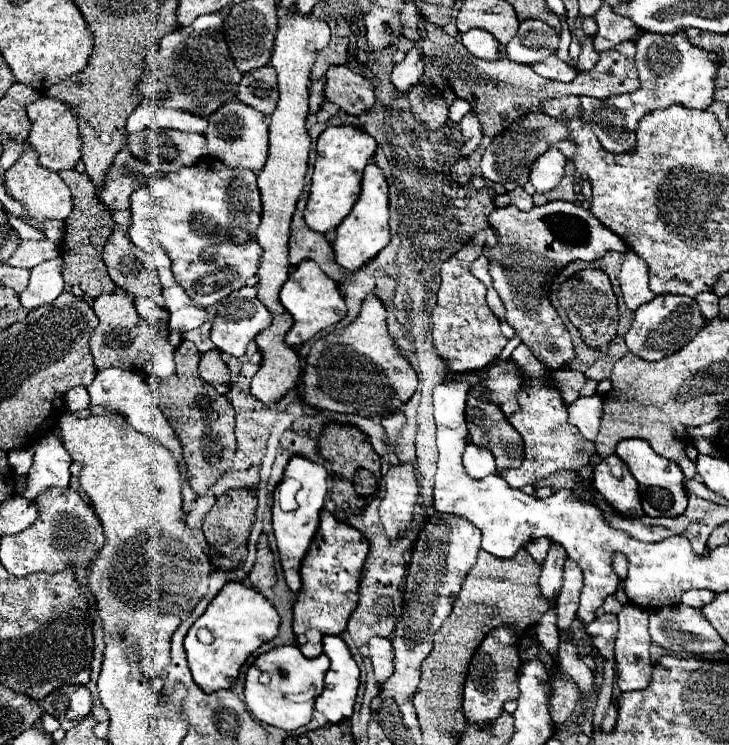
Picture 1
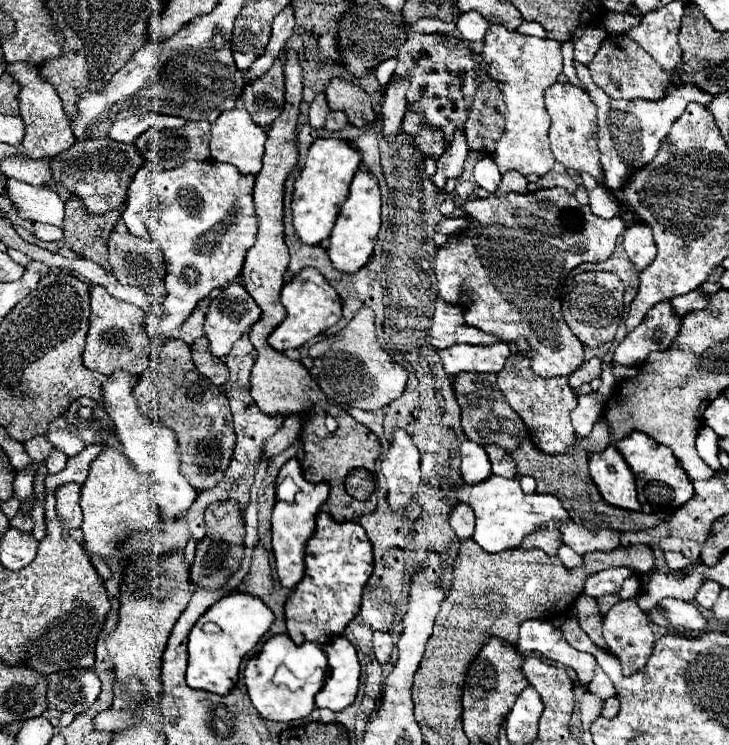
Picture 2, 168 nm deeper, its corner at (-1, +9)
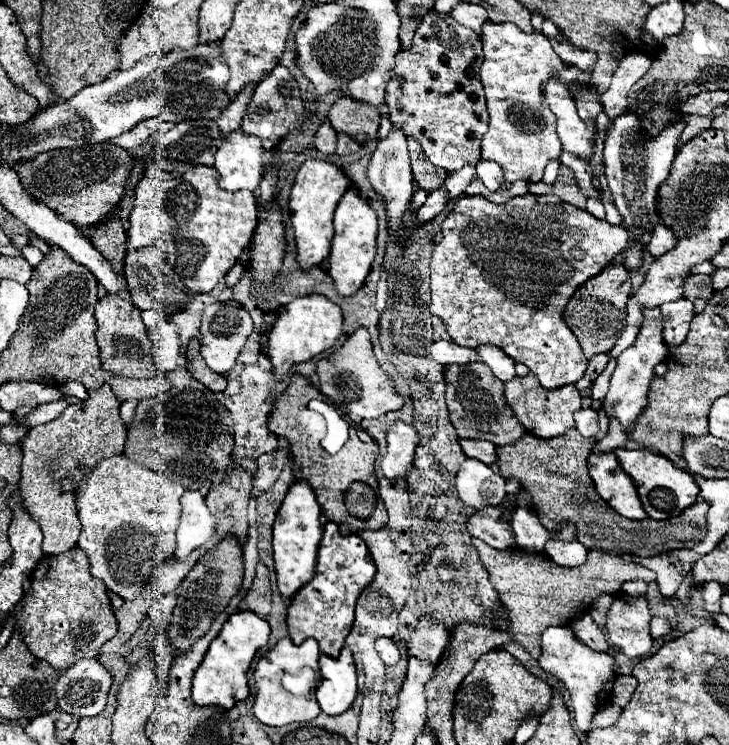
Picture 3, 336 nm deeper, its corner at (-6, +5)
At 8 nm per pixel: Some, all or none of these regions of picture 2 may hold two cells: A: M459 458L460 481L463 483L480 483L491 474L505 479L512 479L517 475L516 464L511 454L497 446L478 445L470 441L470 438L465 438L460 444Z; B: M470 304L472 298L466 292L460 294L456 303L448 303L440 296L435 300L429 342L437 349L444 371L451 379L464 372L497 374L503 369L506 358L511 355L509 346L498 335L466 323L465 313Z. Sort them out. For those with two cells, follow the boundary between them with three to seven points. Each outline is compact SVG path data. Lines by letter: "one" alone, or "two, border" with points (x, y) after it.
A: two, border (485, 446), (489, 460), (492, 473)
B: two, border (502, 342), (489, 345), (457, 343), (437, 350)

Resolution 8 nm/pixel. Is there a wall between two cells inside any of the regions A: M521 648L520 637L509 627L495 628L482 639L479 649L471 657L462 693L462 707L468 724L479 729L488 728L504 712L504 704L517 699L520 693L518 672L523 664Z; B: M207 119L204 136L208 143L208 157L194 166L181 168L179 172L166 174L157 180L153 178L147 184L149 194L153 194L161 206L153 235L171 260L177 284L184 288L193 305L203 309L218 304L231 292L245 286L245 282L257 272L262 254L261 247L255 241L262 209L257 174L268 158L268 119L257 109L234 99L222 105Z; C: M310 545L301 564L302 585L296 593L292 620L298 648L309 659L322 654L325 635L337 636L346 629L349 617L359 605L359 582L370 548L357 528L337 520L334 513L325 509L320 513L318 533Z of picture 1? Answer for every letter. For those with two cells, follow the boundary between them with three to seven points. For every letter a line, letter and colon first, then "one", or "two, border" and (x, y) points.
A: one
B: two, border (208, 157), (215, 157), (231, 168), (251, 169), (256, 174)
C: one

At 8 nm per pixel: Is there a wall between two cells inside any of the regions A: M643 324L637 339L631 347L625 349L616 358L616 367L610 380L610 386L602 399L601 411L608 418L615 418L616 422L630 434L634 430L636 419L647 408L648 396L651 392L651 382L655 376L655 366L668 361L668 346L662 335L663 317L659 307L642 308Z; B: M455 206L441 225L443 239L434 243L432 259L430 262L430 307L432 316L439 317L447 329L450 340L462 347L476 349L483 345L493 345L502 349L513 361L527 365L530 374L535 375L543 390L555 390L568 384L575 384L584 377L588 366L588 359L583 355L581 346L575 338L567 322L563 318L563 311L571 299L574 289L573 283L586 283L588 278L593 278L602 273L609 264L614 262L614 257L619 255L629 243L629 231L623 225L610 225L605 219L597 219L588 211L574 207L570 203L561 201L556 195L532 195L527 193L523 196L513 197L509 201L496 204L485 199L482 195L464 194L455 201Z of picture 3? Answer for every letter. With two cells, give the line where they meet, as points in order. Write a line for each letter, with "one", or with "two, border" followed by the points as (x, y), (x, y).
A: one
B: one

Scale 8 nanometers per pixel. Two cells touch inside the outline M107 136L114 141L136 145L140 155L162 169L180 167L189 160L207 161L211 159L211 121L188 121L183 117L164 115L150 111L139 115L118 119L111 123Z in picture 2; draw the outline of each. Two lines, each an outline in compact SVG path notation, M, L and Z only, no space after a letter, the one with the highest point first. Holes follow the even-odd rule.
M150 111L142 112L139 115L118 119L111 123L107 136L114 141L133 144L137 137L148 129L178 129L186 126L189 121L183 117L164 115Z
M198 120L186 123L178 129L148 129L143 131L133 142L140 155L146 160L156 164L162 169L180 167L189 160L207 161L211 159L210 151L211 121Z

